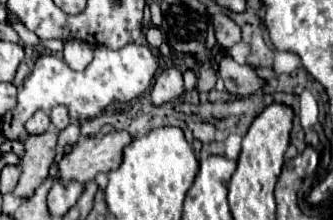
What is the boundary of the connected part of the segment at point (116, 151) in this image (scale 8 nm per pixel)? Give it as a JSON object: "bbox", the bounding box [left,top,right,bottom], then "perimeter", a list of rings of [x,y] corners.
{"bbox":[59,131,133,183],"perimeter":[[[111,131],[97,137],[81,137],[69,155],[65,155],[59,165],[59,177],[69,181],[77,179],[87,183],[95,179],[97,173],[109,173],[117,169],[123,161],[123,149],[133,141],[127,131]]]}

